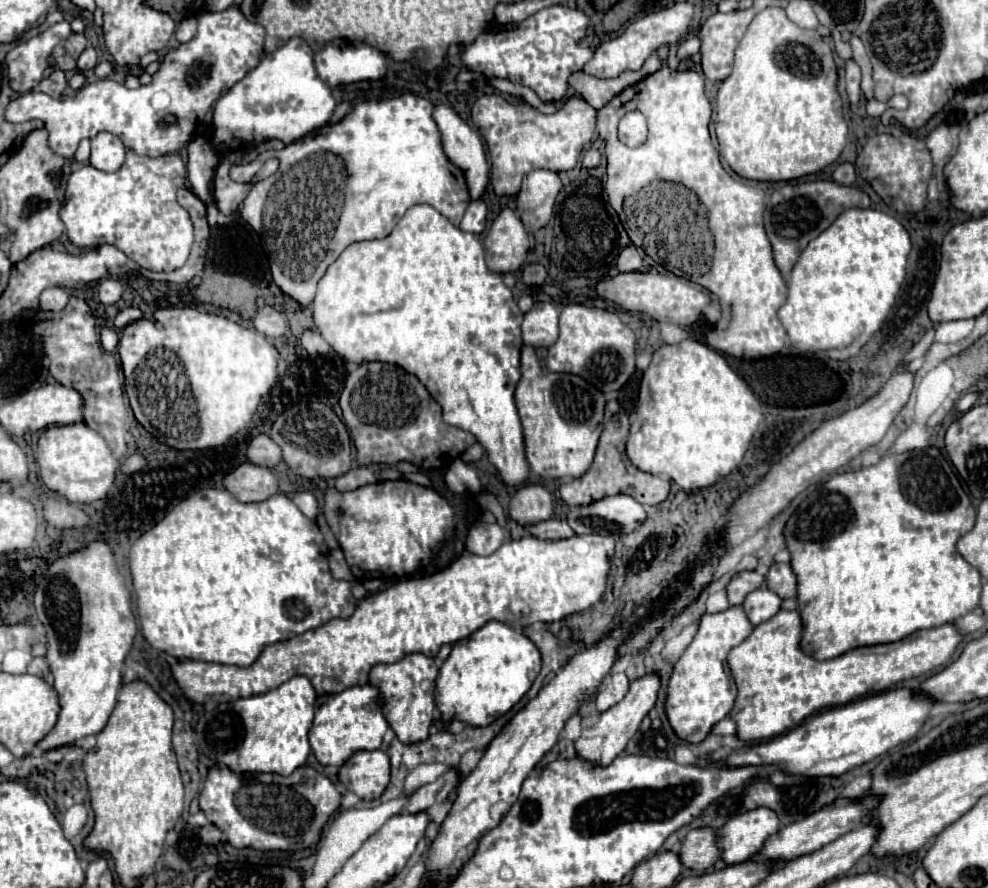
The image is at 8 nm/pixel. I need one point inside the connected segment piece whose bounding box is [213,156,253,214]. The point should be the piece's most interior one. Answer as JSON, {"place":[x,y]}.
{"place":[227,194]}

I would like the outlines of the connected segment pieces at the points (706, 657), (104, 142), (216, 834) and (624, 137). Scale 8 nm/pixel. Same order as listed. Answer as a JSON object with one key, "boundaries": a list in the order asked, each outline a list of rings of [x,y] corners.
{"boundaries":[[[[731,606],[725,612],[705,614],[701,618],[697,636],[677,660],[667,690],[665,712],[679,738],[695,744],[705,740],[711,728],[733,710],[735,694],[731,694],[725,660],[729,650],[739,646],[753,632],[753,628],[755,626],[749,622],[743,606]]],[[[99,132],[91,140],[91,160],[89,162],[97,170],[115,172],[121,168],[123,160],[125,160],[125,146],[115,134]]],[[[207,824],[207,826],[201,828],[201,840],[203,840],[205,844],[217,844],[217,842],[223,840],[223,832],[221,832],[217,826]]],[[[631,112],[621,118],[619,124],[619,138],[627,146],[643,146],[647,138],[647,122],[641,112]]]]}

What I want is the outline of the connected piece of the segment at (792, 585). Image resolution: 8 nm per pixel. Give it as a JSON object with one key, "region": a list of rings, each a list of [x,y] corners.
{"region":[[[773,564],[769,574],[765,576],[765,584],[781,598],[797,596],[797,576],[793,574],[791,564]]]}

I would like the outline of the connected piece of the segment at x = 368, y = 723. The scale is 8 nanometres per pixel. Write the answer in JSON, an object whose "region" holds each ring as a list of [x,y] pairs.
{"region":[[[351,686],[339,694],[327,694],[317,700],[315,720],[309,730],[309,744],[315,758],[323,766],[343,766],[347,758],[357,750],[377,750],[381,748],[383,736],[389,724],[381,710],[381,692],[367,686]]]}

